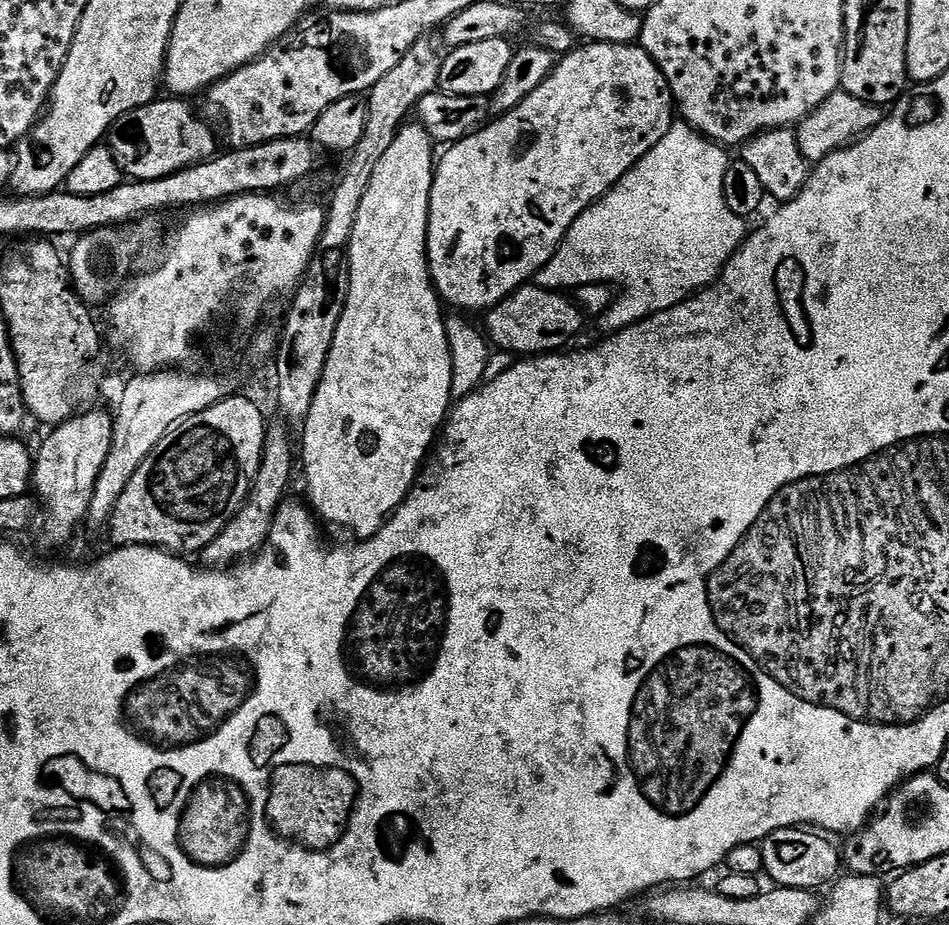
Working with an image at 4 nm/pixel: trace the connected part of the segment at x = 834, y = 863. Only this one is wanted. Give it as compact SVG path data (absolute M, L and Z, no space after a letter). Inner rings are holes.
M803 827L783 828L771 832L762 842L766 876L772 879L773 885L781 888L820 890L823 884L831 885L841 871L839 868L842 868L842 852L827 839L831 840L819 831L805 830Z

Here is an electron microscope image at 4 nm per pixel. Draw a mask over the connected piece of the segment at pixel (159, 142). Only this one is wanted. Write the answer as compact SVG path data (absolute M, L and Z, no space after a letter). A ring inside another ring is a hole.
M157 98L112 124L106 137L106 147L112 152L121 173L132 180L157 180L163 176L199 164L217 155L216 140L207 126L192 116L192 108L180 98Z

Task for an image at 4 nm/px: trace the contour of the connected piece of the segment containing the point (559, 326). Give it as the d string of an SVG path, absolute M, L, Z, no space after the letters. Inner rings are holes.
M534 282L524 284L501 304L488 309L483 320L482 328L487 339L504 352L517 352L515 355L520 358L535 358L567 349L567 344L583 330L586 323L584 313L571 295L540 288Z

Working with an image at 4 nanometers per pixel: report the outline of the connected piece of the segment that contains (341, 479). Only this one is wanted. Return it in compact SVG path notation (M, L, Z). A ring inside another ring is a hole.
M408 122L399 129L386 154L379 159L374 168L373 177L362 197L357 217L354 218L353 232L349 236L346 247L346 263L349 268L349 290L346 294L345 308L334 330L333 344L326 358L325 370L318 382L310 406L309 416L302 425L304 432L304 484L308 487L308 500L311 511L325 525L333 524L336 528L345 528L356 535L357 541L368 540L387 520L396 513L396 507L408 497L408 491L416 487L416 478L424 467L442 429L448 419L450 405L453 403L451 394L451 354L447 345L445 313L440 313L442 301L436 294L432 284L432 271L428 265L428 211L430 210L430 190L434 175L434 141L428 137L428 131L418 122Z

